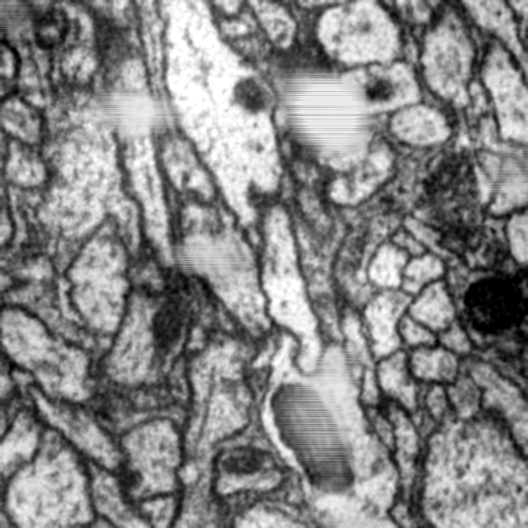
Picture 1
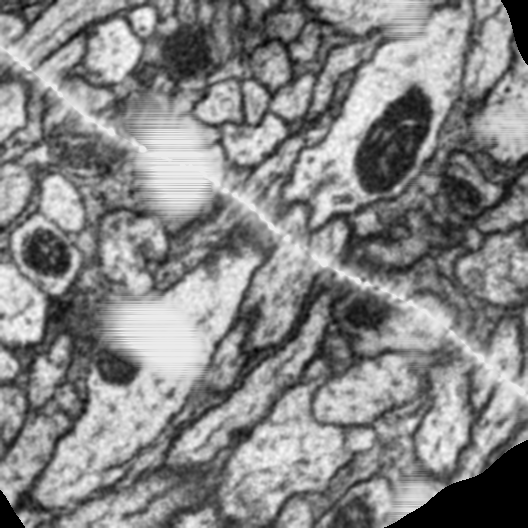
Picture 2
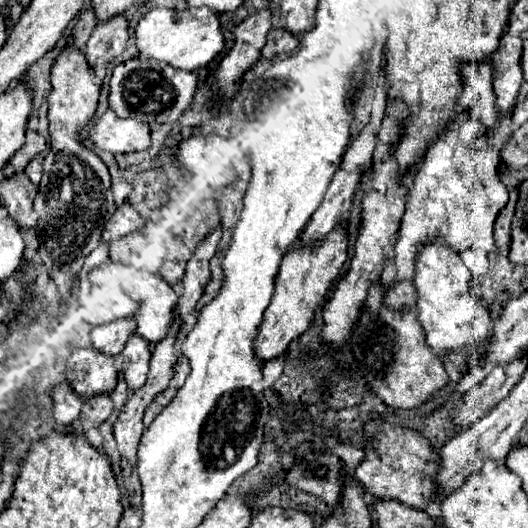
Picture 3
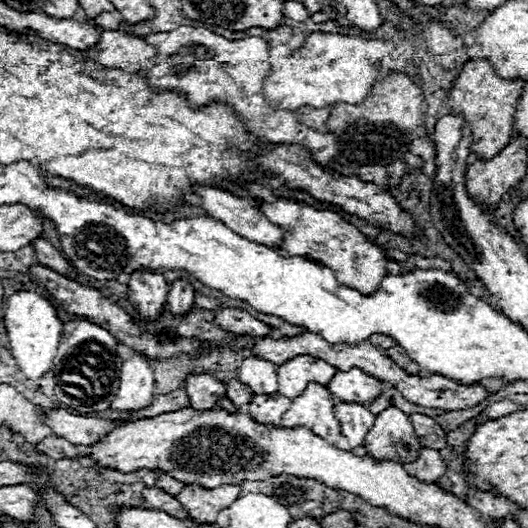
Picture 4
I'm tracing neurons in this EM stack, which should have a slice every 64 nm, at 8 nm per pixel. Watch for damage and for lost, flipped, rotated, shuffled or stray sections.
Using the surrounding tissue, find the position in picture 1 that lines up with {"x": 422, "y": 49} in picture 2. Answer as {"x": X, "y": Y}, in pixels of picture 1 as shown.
{"x": 373, "y": 507}

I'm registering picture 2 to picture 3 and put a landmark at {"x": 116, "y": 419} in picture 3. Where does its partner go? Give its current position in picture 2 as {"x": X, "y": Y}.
{"x": 327, "y": 56}

